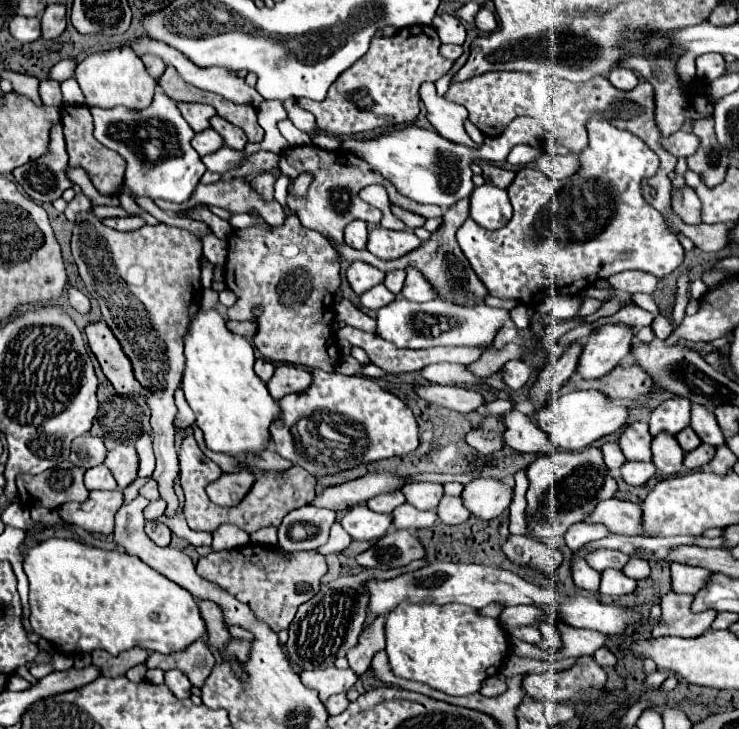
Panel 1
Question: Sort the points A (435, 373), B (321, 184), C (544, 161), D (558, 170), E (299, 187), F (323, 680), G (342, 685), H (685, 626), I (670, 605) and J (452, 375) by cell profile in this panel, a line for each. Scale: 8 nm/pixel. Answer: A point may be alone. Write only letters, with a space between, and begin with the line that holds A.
A J
B
C D
E
F G
H I

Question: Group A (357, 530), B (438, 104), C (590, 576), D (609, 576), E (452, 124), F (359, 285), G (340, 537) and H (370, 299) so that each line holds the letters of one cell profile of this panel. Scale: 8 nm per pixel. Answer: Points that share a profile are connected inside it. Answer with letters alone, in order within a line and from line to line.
A
B E
C
D
F
G
H

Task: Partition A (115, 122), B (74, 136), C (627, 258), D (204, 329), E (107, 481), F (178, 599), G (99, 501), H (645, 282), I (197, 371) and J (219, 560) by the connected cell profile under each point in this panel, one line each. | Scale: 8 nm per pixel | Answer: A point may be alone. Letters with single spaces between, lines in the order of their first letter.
A
B
C
D I
E
F
G
H
J

